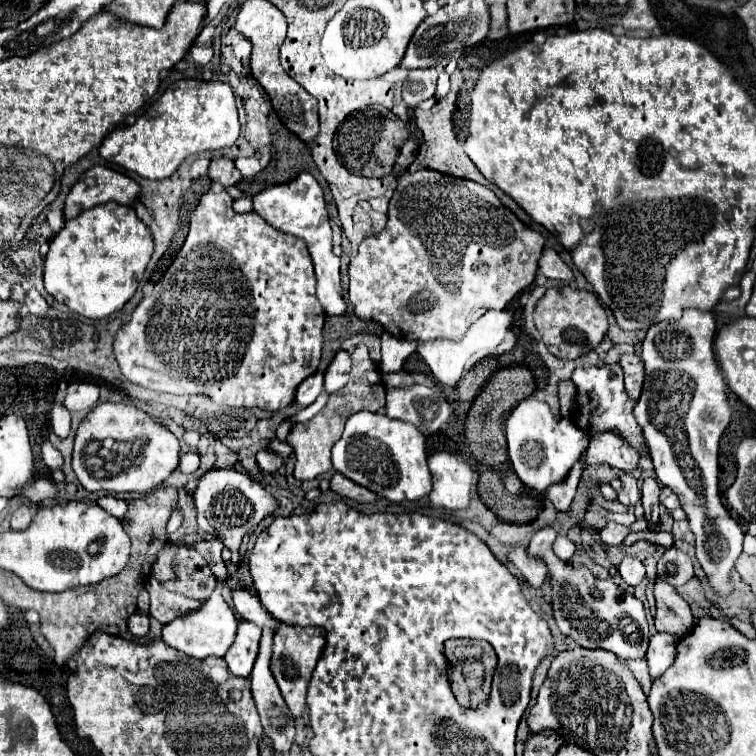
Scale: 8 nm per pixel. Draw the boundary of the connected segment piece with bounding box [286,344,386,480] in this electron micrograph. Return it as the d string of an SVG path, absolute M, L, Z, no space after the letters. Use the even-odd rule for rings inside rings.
M356 346L356 350L352 352L352 374L350 374L350 382L340 390L330 394L328 404L324 406L322 412L318 412L312 420L294 426L294 430L288 434L288 444L294 448L296 454L296 466L294 466L294 478L296 480L314 480L316 476L330 472L332 470L332 462L330 462L330 450L334 446L336 440L340 440L342 430L344 430L344 422L356 414L358 410L370 410L370 412L378 412L380 408L384 408L384 382L380 378L380 372L372 366L372 360L368 356L366 346Z

